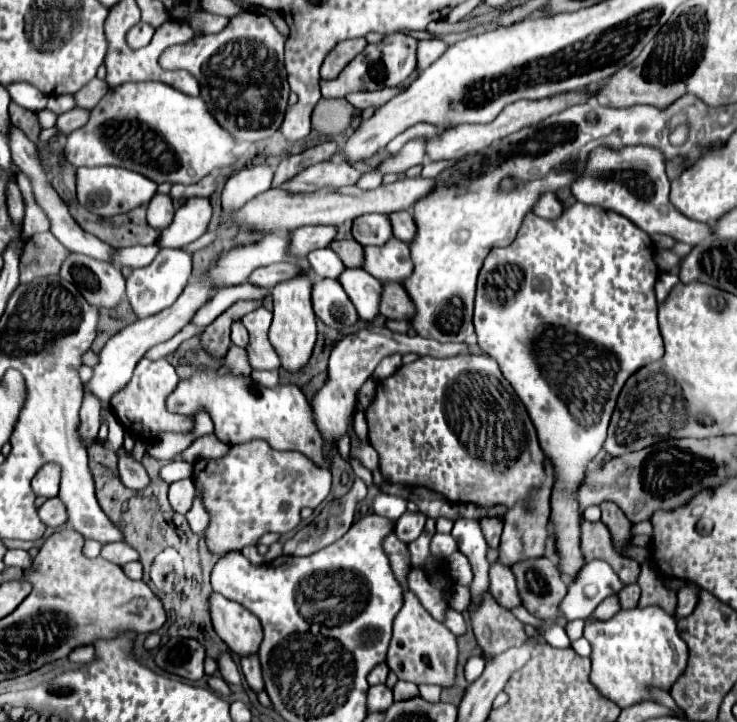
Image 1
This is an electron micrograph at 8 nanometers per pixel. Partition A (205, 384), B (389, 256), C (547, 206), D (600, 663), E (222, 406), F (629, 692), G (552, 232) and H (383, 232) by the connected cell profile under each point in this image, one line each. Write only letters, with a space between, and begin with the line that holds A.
A E
B
C
D F
G
H

